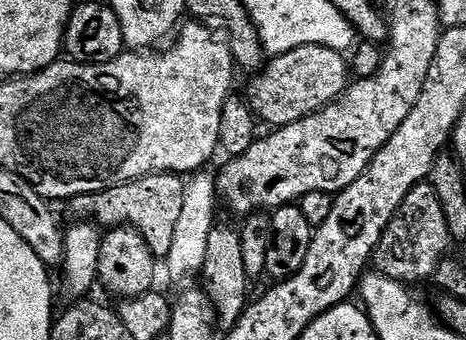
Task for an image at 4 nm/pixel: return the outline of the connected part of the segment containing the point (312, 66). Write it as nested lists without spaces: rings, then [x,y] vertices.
[[[309,44],[296,46],[296,50],[288,50],[284,54],[273,57],[251,80],[254,81],[251,82],[250,89],[244,92],[245,99],[254,111],[255,117],[263,125],[270,124],[266,126],[276,129],[288,126],[292,122],[300,122],[300,118],[308,118],[338,99],[351,83],[352,73],[351,65],[343,53],[325,48],[323,44]]]

